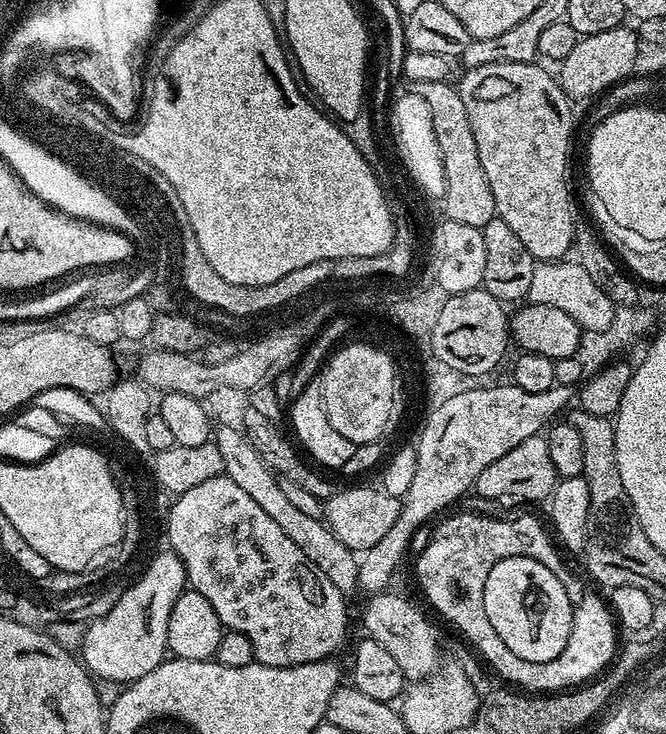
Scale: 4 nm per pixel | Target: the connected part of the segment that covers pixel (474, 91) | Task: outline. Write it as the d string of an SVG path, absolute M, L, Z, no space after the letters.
M494 62L486 66L467 69L458 83L458 91L462 98L462 106L466 106L466 118L472 127L474 142L478 146L478 158L482 170L486 174L486 182L490 182L490 194L494 194L494 206L496 215L510 230L514 230L515 236L520 239L522 246L530 250L530 254L538 262L541 260L562 260L573 251L574 222L578 218L577 213L572 213L572 192L568 189L568 151L572 148L572 108L570 97L560 88L560 81L552 76L544 68L539 68L539 63L519 64L518 62Z

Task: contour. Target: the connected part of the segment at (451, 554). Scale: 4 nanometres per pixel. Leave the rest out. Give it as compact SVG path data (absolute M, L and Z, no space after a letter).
M464 512L461 516L452 516L449 520L441 519L428 545L420 552L416 560L416 576L420 579L420 588L424 596L436 607L436 612L444 620L449 620L466 639L471 651L497 677L501 676L509 685L532 694L555 694L583 686L593 678L599 677L612 663L617 653L618 624L613 613L607 607L600 608L596 616L575 617L572 633L566 642L566 650L550 662L531 664L506 646L502 638L490 626L484 609L484 587L490 570L502 558L525 556L542 562L555 576L563 577L568 564L560 557L561 549L554 543L549 529L539 524L532 516L516 516L513 520L495 520L492 516L475 516Z

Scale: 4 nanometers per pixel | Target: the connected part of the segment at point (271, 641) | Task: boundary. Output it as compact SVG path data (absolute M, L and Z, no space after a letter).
M223 475L218 478L210 478L206 482L201 482L199 486L194 486L190 490L179 493L171 501L171 508L168 512L166 521L166 533L168 532L167 547L175 552L176 556L184 564L184 574L186 584L191 591L202 594L206 598L206 602L210 602L210 606L214 606L214 614L218 614L220 623L230 632L241 632L246 634L246 638L250 638L250 646L254 646L254 654L256 655L255 663L265 664L266 666L274 666L275 668L293 668L299 664L306 662L314 662L315 660L327 660L344 644L344 635L348 632L348 608L344 605L346 596L334 584L322 574L320 570L302 554L302 550L298 548L282 532L274 519L254 502L245 490L230 479L229 476Z

